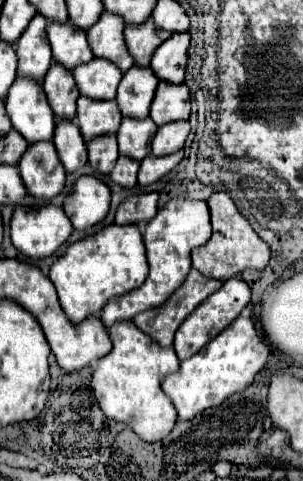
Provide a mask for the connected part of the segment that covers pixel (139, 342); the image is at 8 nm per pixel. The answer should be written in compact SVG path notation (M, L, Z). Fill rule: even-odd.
M133 322L113 324L109 334L113 350L97 360L91 380L93 394L101 410L105 412L107 418L127 424L145 442L163 440L163 436L167 436L177 422L175 406L169 400L169 396L161 390L161 380L167 374L177 372L179 368L179 358L175 350L171 346L169 348L159 346Z

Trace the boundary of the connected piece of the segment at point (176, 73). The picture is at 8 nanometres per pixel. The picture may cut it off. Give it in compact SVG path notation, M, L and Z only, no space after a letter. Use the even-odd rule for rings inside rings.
M177 32L157 48L151 60L151 68L161 80L169 80L171 84L181 84L185 80L189 42L189 32Z

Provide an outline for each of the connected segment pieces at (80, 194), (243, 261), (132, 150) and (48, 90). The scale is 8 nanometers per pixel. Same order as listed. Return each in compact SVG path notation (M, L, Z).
M79 176L73 192L65 196L63 210L75 230L87 230L99 224L109 212L111 190L95 176Z
M215 192L207 200L211 210L211 224L213 224L213 236L207 244L195 248L191 252L193 268L197 268L201 274L217 280L227 280L233 276L239 276L247 268L265 268L271 258L271 248L267 242L263 242L257 232L251 228L249 220L237 210L235 202L225 192Z
M125 116L117 130L119 152L133 160L143 160L151 152L151 140L155 132L157 132L157 124L153 124L149 116L143 120Z
M55 62L43 78L43 90L57 118L75 118L75 102L79 98L79 90L69 70Z

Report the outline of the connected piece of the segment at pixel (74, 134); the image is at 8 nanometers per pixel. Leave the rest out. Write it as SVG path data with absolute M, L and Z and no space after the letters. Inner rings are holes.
M57 120L53 142L67 172L75 172L87 164L85 140L75 120Z

